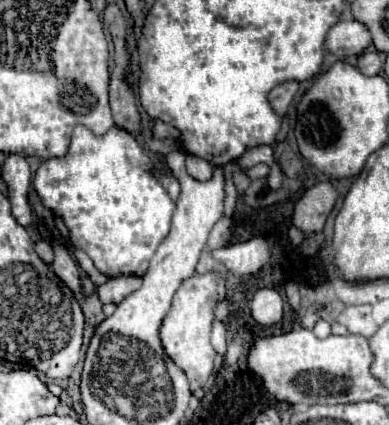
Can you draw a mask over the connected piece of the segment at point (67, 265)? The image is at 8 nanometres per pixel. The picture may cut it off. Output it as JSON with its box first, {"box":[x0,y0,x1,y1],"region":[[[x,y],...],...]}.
{"box":[51,243,85,303],"region":[[[55,243],[53,249],[55,249],[55,261],[53,261],[51,265],[53,265],[55,275],[75,293],[77,301],[81,303],[81,301],[85,299],[85,295],[83,295],[83,291],[81,291],[81,281],[79,281],[79,271],[77,271],[75,259],[73,259],[73,257],[69,255],[69,251],[67,251],[63,245],[59,245],[59,243]]]}

